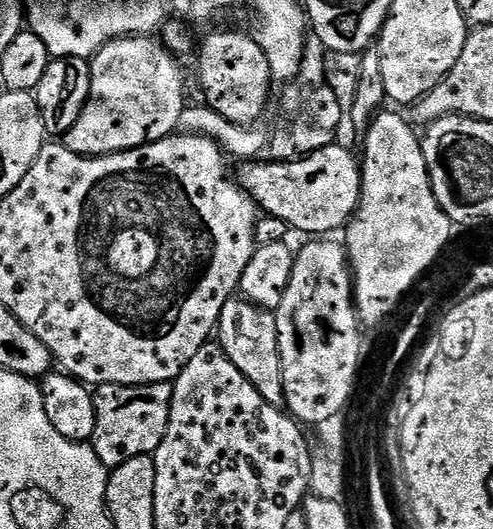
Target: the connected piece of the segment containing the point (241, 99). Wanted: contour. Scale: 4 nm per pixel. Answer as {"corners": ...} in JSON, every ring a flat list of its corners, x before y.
{"corners":[[250,33,243,34,211,34,203,42,199,50,199,82,207,93,206,100,211,109,215,110,233,125,242,128,251,128,256,125,258,118,262,116,263,109,267,106,267,93,273,87,269,60,265,60,265,52,251,37]]}

